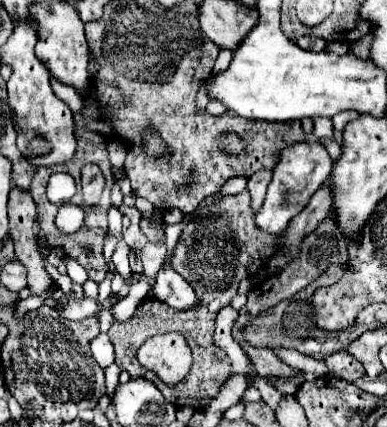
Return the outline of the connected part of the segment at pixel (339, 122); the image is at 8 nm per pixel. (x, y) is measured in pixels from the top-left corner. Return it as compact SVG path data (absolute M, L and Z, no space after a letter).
M347 111L347 113L337 113L337 115L333 117L333 123L335 123L335 129L343 133L343 129L345 129L345 125L347 125L349 121L353 121L353 119L357 119L357 117L359 117L359 113L351 113L351 111Z

